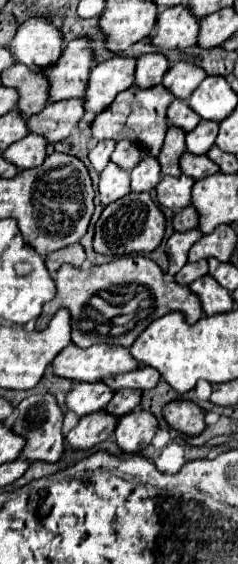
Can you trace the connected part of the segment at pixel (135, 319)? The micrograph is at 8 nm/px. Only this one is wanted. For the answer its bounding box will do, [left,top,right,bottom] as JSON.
[35,256,201,348]

